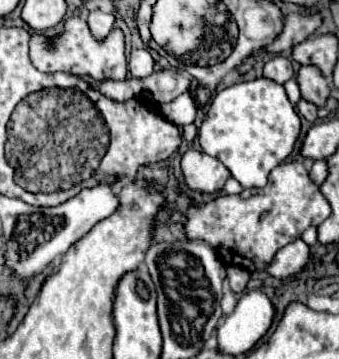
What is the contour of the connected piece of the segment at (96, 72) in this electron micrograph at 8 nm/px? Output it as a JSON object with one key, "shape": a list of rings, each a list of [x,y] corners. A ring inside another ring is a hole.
{"shape":[[[70,17],[64,23],[64,33],[56,39],[56,47],[46,47],[44,35],[32,35],[30,39],[30,59],[40,71],[64,71],[76,77],[92,77],[92,79],[126,79],[126,57],[124,57],[124,35],[120,29],[112,29],[112,33],[104,41],[96,41],[86,25],[86,21],[78,17]]]}

